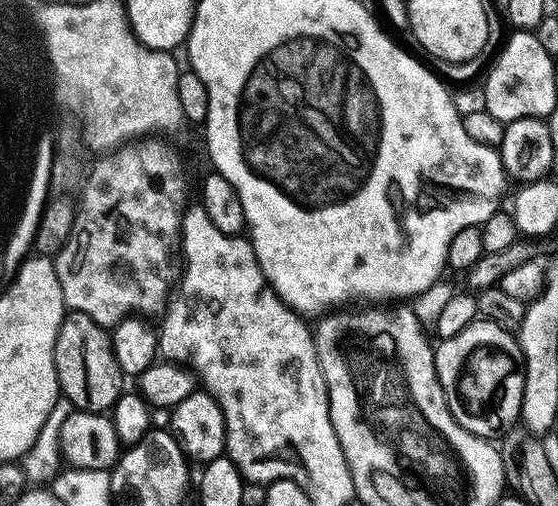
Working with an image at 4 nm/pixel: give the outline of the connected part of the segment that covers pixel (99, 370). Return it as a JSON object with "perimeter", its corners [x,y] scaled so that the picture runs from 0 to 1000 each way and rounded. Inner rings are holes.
{"perimeter":[[[152,617],[115,619],[113,638],[99,674],[99,725],[111,785],[134,810],[161,810],[167,818],[197,812],[213,781],[222,777],[224,741],[210,719],[199,662]]]}

